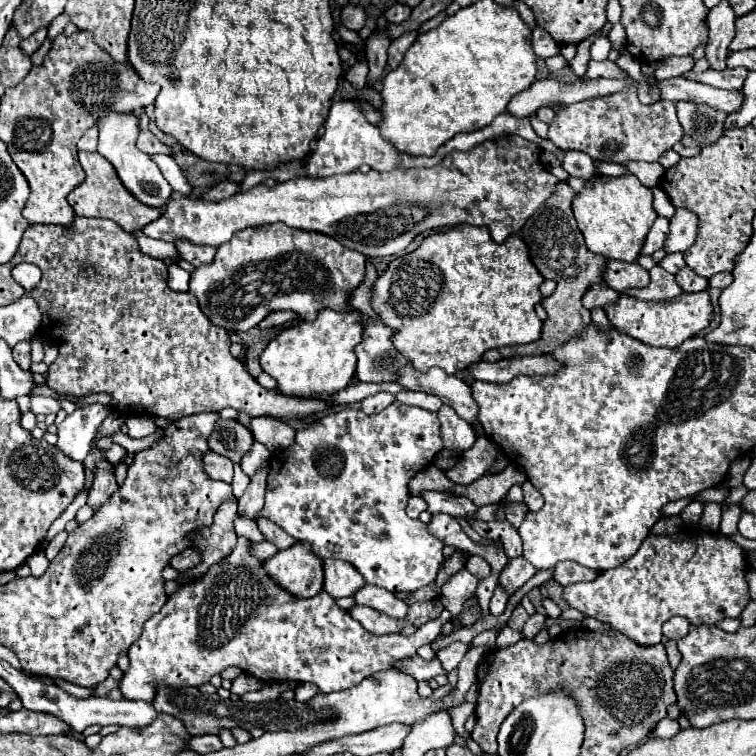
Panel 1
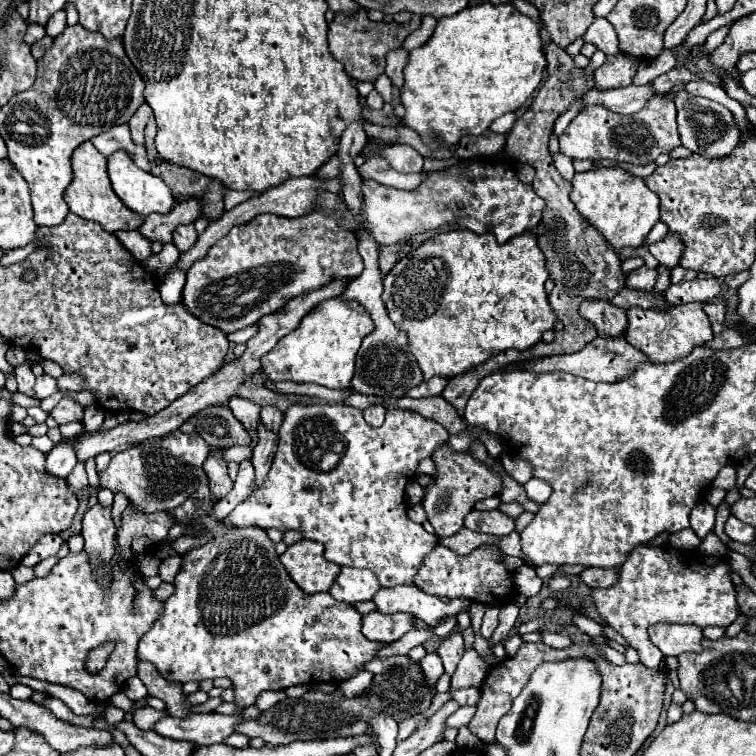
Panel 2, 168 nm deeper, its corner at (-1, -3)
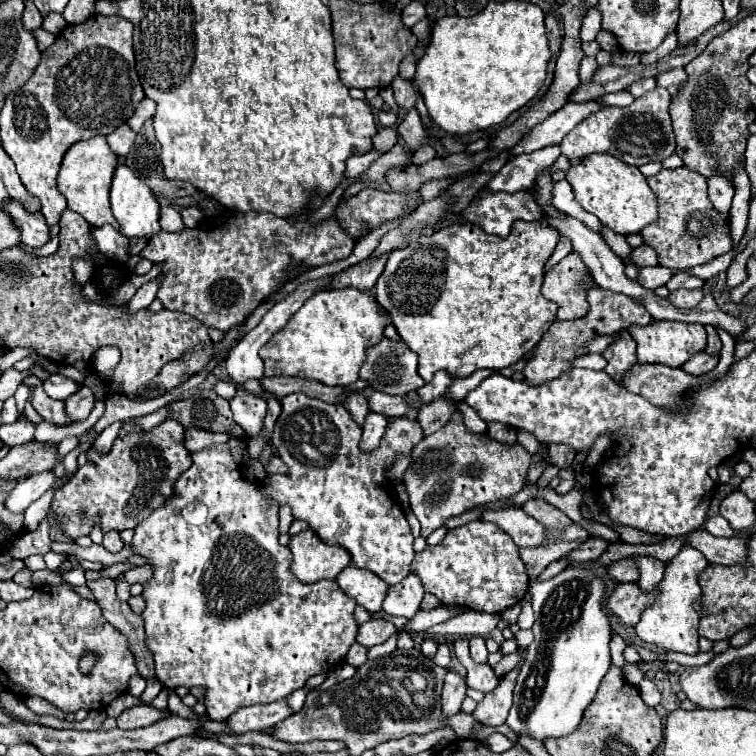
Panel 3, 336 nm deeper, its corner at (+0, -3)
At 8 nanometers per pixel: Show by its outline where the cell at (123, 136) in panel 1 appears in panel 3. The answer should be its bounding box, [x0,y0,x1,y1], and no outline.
[110,165,160,239]

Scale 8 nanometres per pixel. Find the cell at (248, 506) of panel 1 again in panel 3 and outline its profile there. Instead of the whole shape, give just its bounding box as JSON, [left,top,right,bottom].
[230,389,266,435]

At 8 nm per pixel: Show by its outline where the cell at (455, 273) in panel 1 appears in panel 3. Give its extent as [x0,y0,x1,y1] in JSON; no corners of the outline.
[376,221,560,383]

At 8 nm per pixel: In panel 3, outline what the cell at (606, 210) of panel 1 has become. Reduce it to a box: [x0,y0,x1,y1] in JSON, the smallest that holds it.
[566,153,658,235]

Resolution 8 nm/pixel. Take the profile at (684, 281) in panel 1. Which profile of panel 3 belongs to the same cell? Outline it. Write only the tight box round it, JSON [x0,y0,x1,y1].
[668,289,704,309]

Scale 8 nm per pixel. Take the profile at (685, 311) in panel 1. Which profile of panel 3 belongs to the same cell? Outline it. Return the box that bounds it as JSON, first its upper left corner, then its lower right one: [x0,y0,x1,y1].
[628,321,706,367]

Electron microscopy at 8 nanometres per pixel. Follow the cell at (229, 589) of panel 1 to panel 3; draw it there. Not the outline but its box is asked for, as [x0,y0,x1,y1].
[130,443,358,721]

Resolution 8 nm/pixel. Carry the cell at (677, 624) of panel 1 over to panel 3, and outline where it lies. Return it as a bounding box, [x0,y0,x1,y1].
[636,547,706,655]

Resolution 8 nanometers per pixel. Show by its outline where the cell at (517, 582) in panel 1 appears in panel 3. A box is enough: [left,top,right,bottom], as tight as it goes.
[568,537,610,563]

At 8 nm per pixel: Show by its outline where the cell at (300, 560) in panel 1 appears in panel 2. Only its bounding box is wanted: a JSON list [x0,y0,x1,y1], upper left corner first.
[279,539,339,595]

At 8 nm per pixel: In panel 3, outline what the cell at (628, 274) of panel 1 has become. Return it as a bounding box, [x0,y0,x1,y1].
[638,265,674,291]

